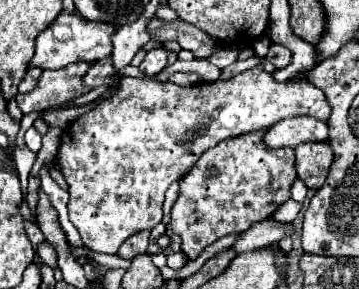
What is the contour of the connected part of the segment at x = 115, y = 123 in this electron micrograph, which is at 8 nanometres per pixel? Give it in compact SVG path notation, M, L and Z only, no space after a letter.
M261 65L243 71L227 81L203 81L189 87L181 87L171 81L161 83L153 79L123 77L119 81L119 93L115 97L81 115L63 131L57 163L61 165L61 171L69 185L69 219L81 233L87 249L115 255L125 239L141 231L151 231L161 221L167 187L173 181L185 177L203 151L215 147L223 139L267 129L281 119L299 115L327 121L331 107L323 91L319 91L309 81L277 83L267 71L263 71Z

